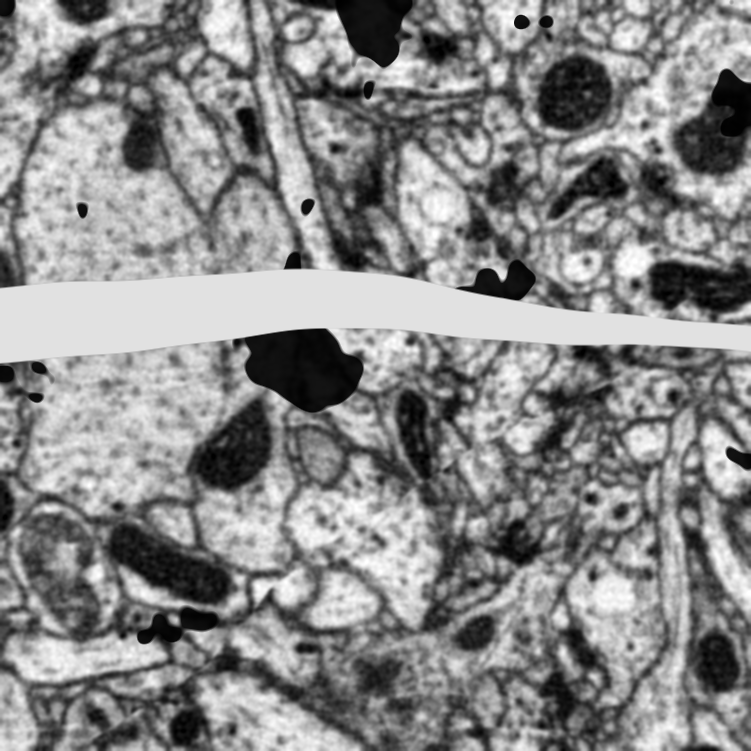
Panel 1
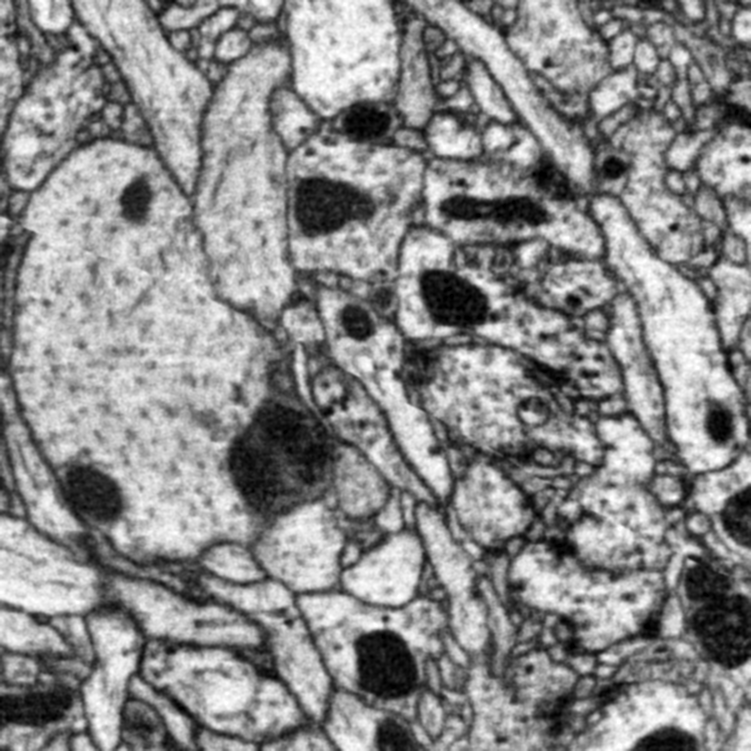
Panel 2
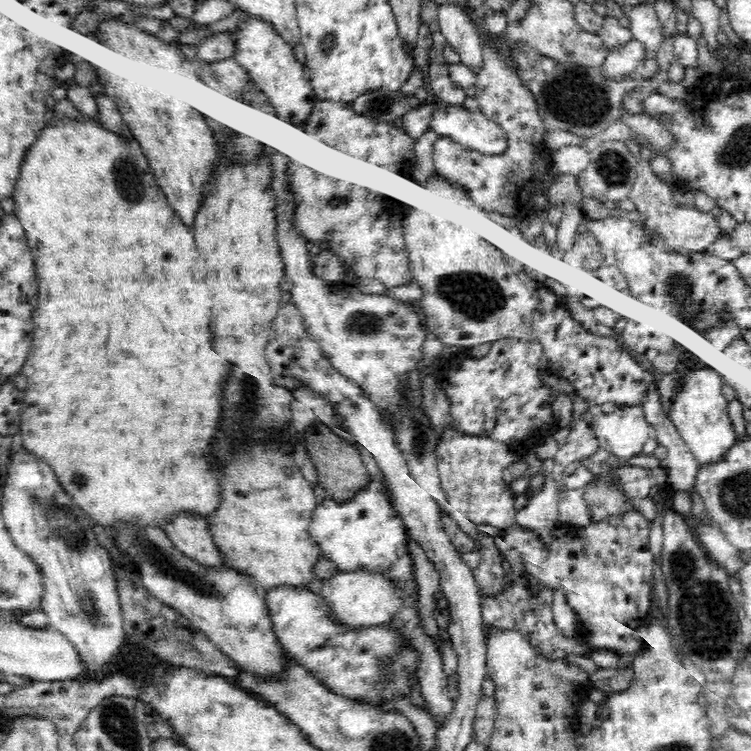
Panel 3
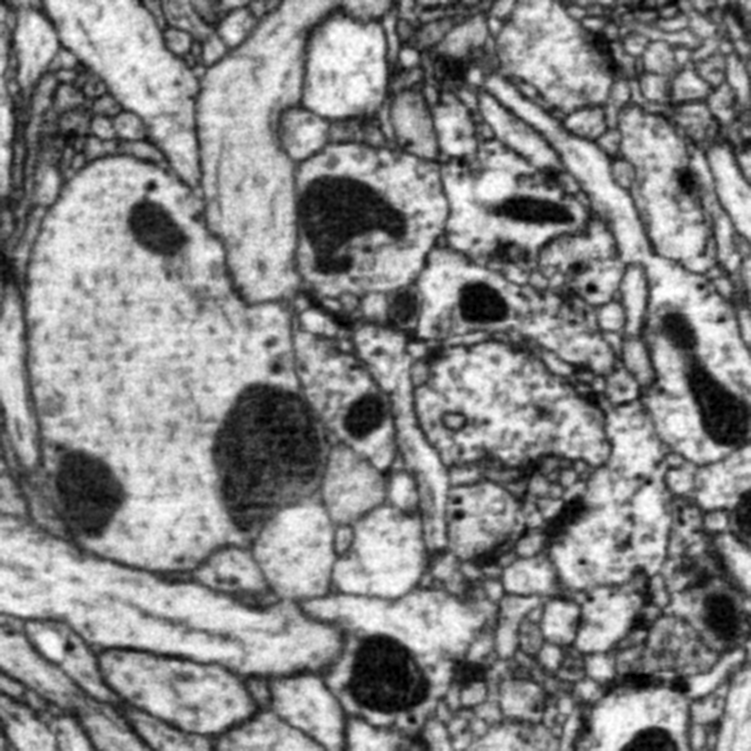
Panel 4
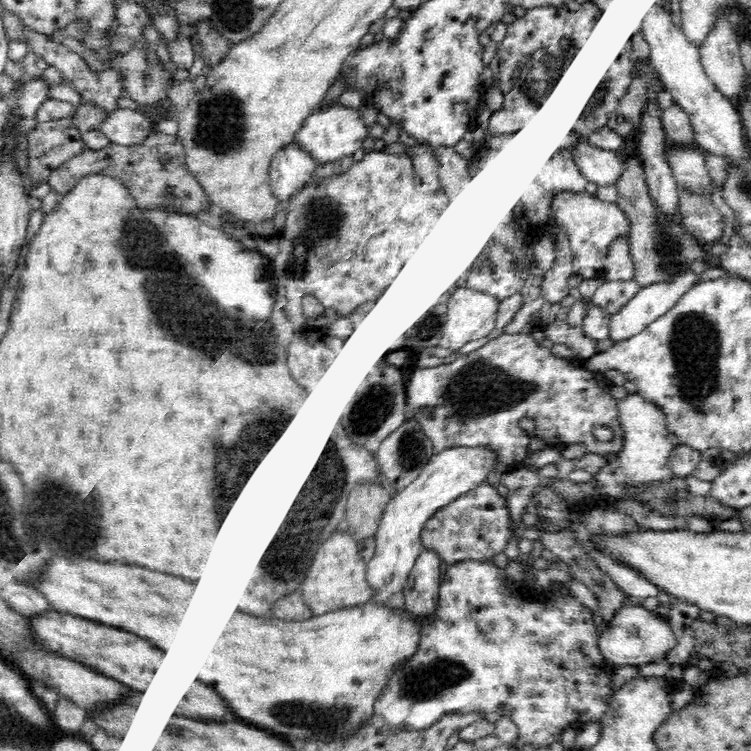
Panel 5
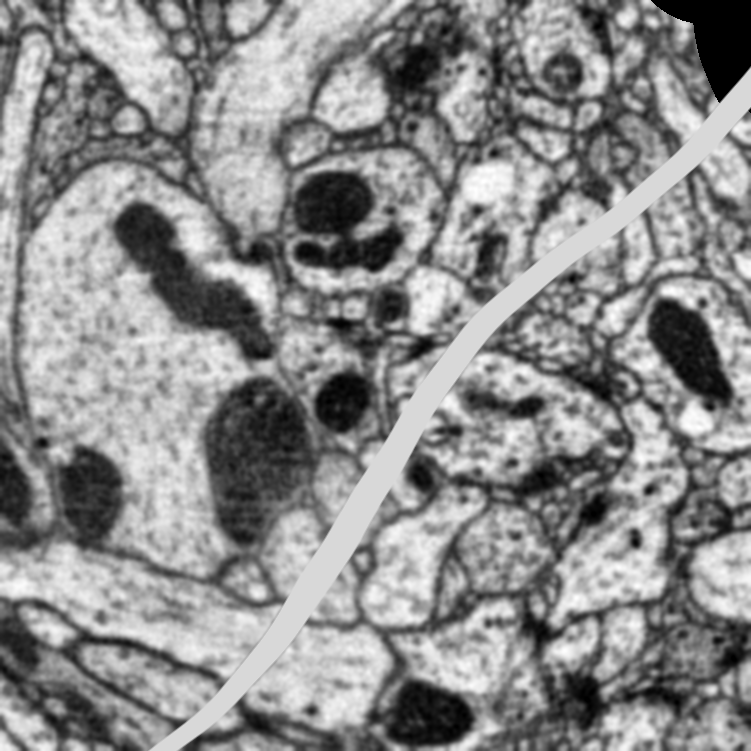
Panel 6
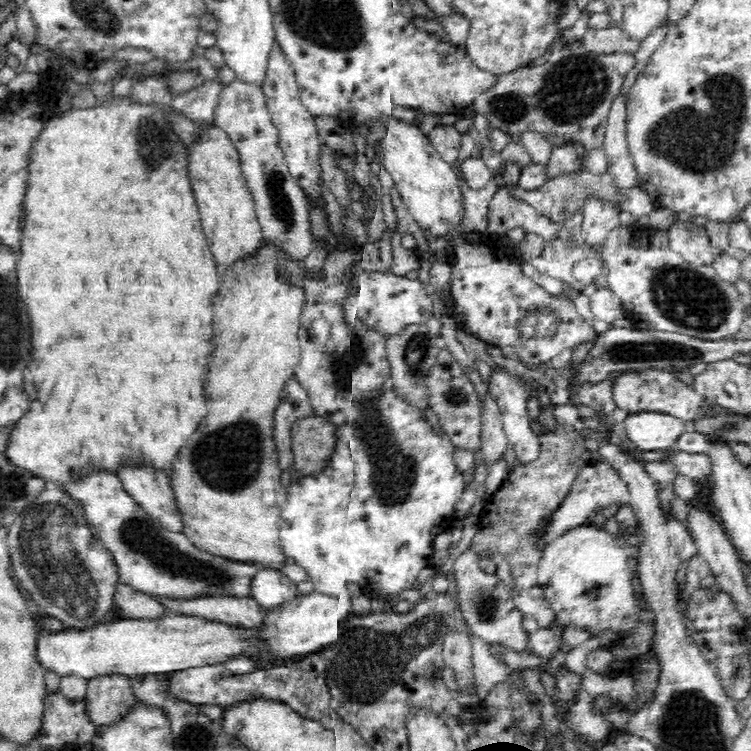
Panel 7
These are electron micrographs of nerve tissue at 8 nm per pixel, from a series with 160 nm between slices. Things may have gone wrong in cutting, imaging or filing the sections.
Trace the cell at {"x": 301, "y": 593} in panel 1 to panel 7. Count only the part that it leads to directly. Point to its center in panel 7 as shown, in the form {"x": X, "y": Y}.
{"x": 269, "y": 586}

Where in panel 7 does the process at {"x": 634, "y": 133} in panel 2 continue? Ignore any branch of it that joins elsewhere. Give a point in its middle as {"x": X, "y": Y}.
{"x": 693, "y": 243}

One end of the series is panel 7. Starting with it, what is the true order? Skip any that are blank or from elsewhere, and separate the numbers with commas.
7, 1, 3, 2, 4, 6, 5

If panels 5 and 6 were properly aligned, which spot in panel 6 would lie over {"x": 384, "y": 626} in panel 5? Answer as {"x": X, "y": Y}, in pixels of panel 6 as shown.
{"x": 398, "y": 654}

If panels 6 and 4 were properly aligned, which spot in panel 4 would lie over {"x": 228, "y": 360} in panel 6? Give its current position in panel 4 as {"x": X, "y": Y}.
{"x": 243, "y": 377}

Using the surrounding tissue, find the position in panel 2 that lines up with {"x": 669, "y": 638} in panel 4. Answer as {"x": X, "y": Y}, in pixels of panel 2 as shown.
{"x": 677, "y": 645}

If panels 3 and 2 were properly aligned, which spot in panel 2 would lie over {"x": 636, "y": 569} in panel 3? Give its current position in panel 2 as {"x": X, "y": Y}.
{"x": 656, "y": 586}

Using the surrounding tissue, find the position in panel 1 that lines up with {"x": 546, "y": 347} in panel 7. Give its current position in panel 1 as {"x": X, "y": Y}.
{"x": 536, "y": 380}

